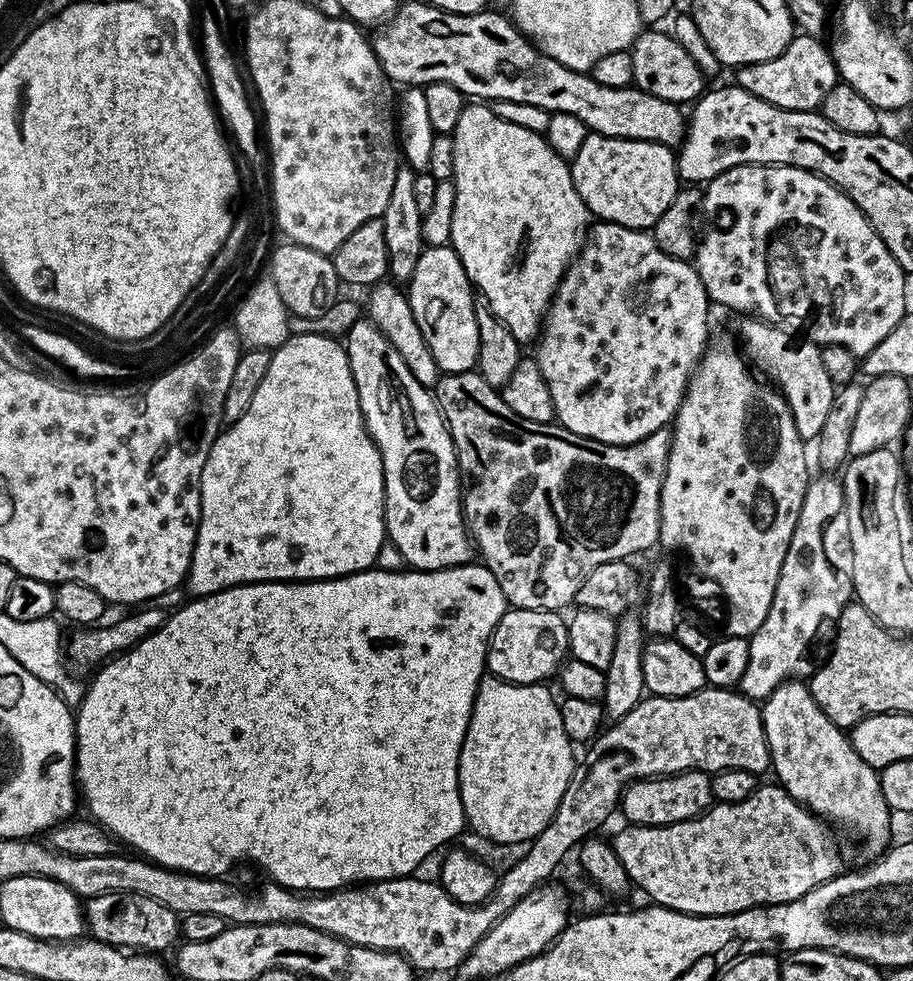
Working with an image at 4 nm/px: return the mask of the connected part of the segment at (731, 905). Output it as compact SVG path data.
M771 783L766 785L765 788L764 785L757 787L750 798L746 798L737 804L713 803L708 811L701 812L692 820L683 820L677 824L634 824L624 826L624 829L616 837L611 837L610 843L612 849L618 854L622 866L626 866L629 881L635 887L637 884L652 899L649 901L661 908L669 908L675 912L685 912L691 916L725 916L726 914L741 912L747 908L759 908L762 904L794 902L794 898L802 898L802 894L814 890L822 882L826 882L834 876L839 876L842 871L840 852L836 849L831 834L828 833L830 831L829 825L820 817L815 816L813 812L809 812L804 805L798 803L785 788L780 787L779 783Z

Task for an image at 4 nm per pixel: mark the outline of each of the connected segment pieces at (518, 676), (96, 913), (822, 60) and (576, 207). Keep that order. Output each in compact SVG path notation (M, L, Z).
M509 607L488 641L486 668L511 684L544 684L555 677L569 659L568 620L560 612Z
M129 892L87 897L86 928L91 939L112 944L116 948L139 950L144 954L164 954L164 951L168 947L171 949L182 936L182 920L177 913L162 906L162 902L154 902L154 898L146 898L146 894Z
M807 34L793 35L788 49L778 58L757 64L741 64L735 69L735 83L742 90L762 98L779 108L815 112L823 105L826 94L838 83L836 64L823 39Z
M484 102L465 103L462 114L458 117L458 126L454 126L450 135L454 146L454 170L451 181L456 186L454 222L450 222L450 234L452 235L450 246L458 254L473 289L479 295L480 292L484 295L481 296L483 303L487 304L489 310L504 323L506 330L510 330L510 334L514 334L514 338L521 342L535 341L539 337L544 314L548 311L548 305L552 302L556 287L559 286L564 271L571 266L576 255L580 253L580 248L584 245L584 239L588 236L590 227L590 213L574 186L569 161L565 157L559 156L548 145L547 139L541 133L526 130L526 126L518 126L514 122L506 122L506 118L498 118L498 114L494 114L492 107Z

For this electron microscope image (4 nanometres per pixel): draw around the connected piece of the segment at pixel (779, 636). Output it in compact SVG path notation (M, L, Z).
M820 474L817 480L815 477L806 490L802 514L798 514L798 526L794 526L794 534L788 543L770 614L766 614L766 622L758 626L748 642L750 662L746 662L746 674L742 674L738 688L754 701L767 700L768 695L780 684L803 677L803 672L809 671L808 664L804 661L808 643L815 638L824 619L828 619L828 622L835 621L853 599L852 569L848 565L850 549L847 543L837 542L831 550L826 550L828 531L843 514L843 483L832 474Z

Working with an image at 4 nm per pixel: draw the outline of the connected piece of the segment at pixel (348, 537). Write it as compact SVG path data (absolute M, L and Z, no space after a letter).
M301 332L292 334L288 337L280 348L272 352L272 361L270 362L270 370L266 370L266 378L262 378L262 382L258 386L258 391L254 394L254 399L250 402L250 407L246 409L246 414L242 414L242 418L231 421L216 437L214 446L210 450L210 454L206 458L206 466L202 466L202 482L200 483L200 525L196 531L196 541L194 542L194 550L192 551L192 561L188 567L188 575L186 577L186 588L192 591L193 597L209 596L215 592L220 592L223 588L233 588L239 584L263 584L265 582L307 582L310 580L335 580L337 576L349 576L355 572L367 572L369 568L375 565L378 558L378 550L386 542L386 529L384 526L384 467L382 466L382 458L380 451L376 449L376 443L372 440L371 434L368 432L367 426L364 424L364 415L360 413L360 399L358 398L358 390L356 383L352 377L350 370L350 362L348 361L348 353L345 345L339 339L333 338L327 334L319 332Z

